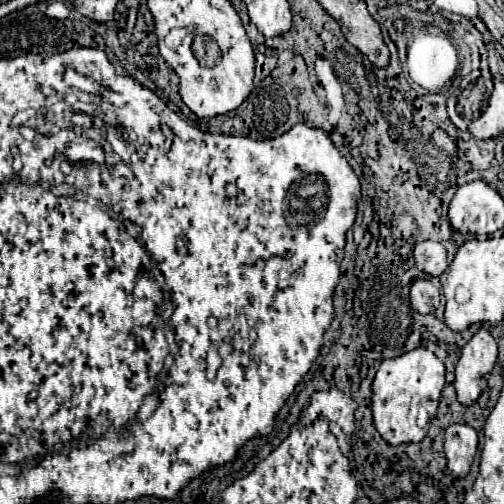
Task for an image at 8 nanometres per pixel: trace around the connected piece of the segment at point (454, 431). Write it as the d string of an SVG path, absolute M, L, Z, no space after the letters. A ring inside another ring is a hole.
M454 424L446 428L444 452L448 460L448 470L454 478L464 478L470 472L478 450L478 434L468 424Z

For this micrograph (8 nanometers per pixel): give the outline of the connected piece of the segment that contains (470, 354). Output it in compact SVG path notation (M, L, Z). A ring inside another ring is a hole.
M480 328L474 338L462 348L456 364L456 396L462 406L472 406L482 392L488 390L488 376L496 364L498 346L486 328Z

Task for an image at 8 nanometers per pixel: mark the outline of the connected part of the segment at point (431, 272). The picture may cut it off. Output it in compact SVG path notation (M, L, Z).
M424 240L414 246L414 260L416 266L426 272L428 276L438 276L446 270L446 248L440 242Z

